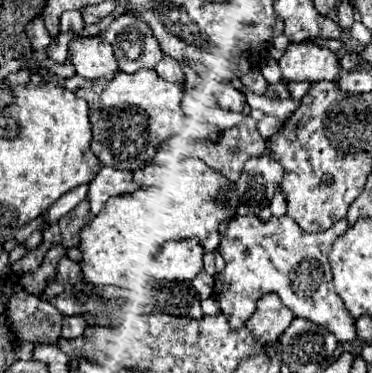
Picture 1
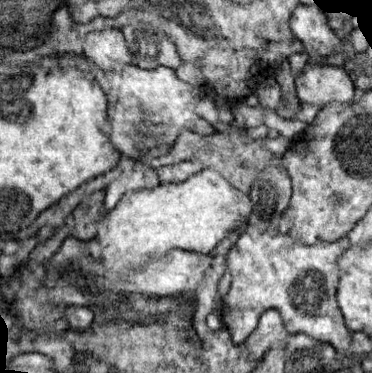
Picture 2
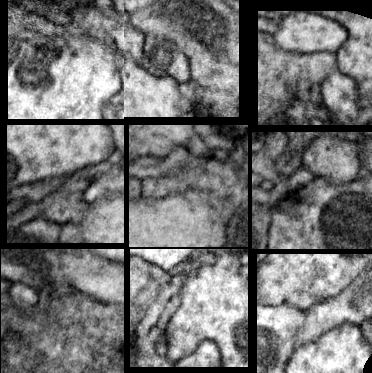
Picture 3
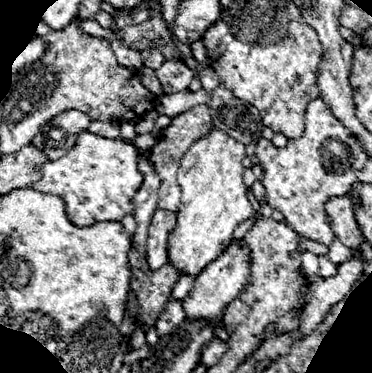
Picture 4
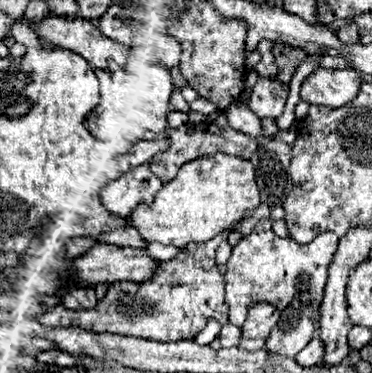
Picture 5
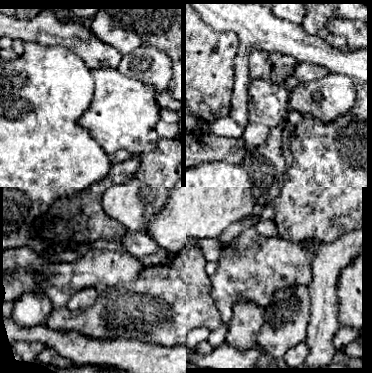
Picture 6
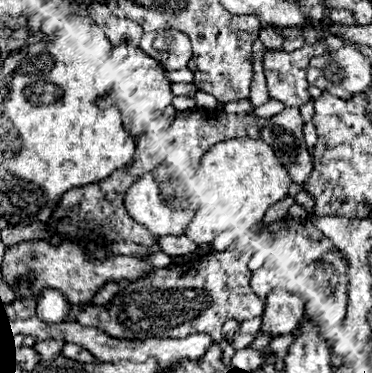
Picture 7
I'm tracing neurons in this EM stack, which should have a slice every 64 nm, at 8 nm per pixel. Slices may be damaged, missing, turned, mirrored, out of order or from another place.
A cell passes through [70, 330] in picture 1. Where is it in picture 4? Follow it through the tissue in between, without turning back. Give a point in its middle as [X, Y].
[210, 354]

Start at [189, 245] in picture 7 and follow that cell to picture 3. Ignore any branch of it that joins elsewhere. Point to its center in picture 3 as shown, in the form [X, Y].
[71, 236]

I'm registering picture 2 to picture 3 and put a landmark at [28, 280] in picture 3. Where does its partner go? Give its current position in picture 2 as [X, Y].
[79, 298]

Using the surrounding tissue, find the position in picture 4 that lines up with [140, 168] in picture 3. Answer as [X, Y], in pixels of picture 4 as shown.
[146, 203]

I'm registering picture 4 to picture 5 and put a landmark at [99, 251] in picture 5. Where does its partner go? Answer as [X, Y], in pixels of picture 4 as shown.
[185, 301]

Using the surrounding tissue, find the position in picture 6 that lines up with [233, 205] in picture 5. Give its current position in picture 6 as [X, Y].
[220, 205]

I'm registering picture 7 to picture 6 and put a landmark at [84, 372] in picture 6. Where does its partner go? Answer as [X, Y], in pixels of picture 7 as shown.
[111, 371]

